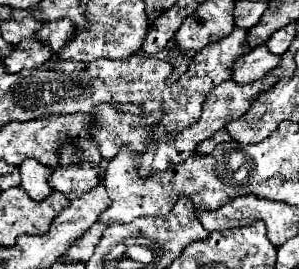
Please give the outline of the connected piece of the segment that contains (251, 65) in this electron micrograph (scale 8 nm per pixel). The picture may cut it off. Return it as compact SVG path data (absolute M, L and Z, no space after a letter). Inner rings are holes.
M257 46L255 50L243 54L235 64L233 64L233 80L239 84L249 84L255 80L261 80L269 70L273 70L279 64L277 54L271 54L267 46Z

